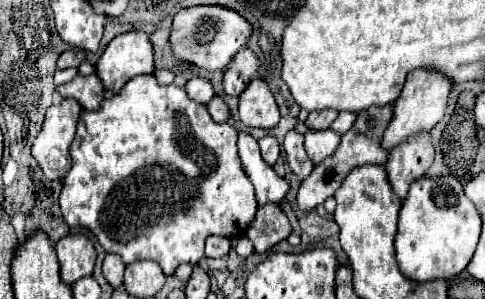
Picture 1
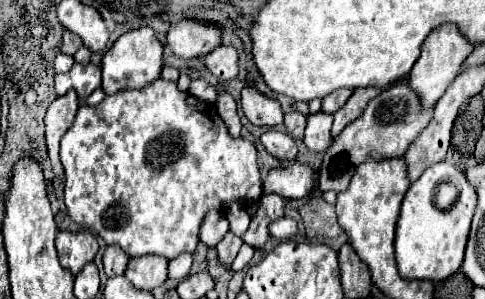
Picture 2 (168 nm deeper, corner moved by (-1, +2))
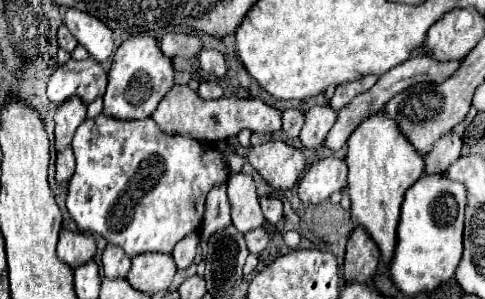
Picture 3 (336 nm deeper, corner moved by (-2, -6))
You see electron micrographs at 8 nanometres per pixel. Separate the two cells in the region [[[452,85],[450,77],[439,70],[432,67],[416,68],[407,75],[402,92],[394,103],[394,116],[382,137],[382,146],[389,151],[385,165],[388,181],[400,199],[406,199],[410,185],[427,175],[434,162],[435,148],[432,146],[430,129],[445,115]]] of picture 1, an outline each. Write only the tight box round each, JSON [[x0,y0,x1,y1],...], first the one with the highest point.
[[382,67,453,151],[385,129,434,199]]

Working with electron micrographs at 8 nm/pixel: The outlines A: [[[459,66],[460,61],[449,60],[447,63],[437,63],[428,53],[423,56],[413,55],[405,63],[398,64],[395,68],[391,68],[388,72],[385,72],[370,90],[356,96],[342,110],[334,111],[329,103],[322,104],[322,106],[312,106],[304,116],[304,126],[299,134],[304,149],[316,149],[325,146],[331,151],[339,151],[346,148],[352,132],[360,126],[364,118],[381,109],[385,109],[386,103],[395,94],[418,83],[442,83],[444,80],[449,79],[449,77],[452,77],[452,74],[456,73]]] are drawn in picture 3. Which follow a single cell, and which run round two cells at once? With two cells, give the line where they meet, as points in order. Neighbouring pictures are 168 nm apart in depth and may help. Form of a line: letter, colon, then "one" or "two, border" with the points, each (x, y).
A: two, border (337, 111), (334, 123), (325, 135), (323, 145)

